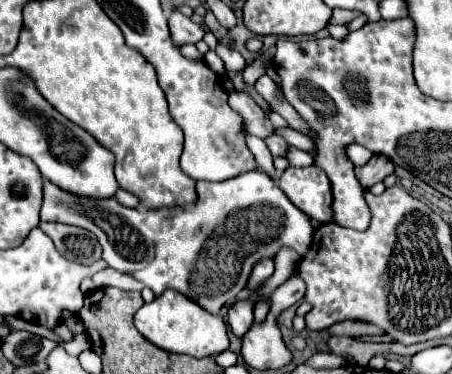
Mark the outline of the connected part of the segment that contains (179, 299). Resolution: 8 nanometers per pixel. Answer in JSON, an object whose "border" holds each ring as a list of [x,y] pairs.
{"border":[[[167,289],[165,293],[155,297],[151,303],[145,303],[135,315],[135,327],[145,339],[149,339],[157,347],[171,353],[207,357],[207,355],[217,355],[229,347],[227,325],[223,317],[205,311],[201,305],[189,301],[185,295],[173,289]]]}

